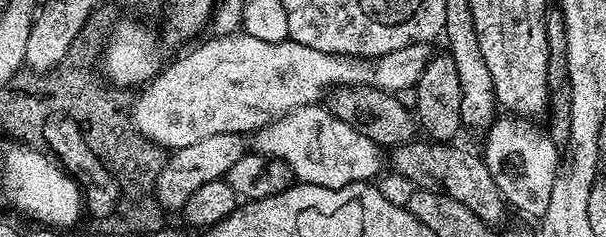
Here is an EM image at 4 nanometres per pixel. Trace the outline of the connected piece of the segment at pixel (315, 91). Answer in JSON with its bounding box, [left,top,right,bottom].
[129,32,433,152]

